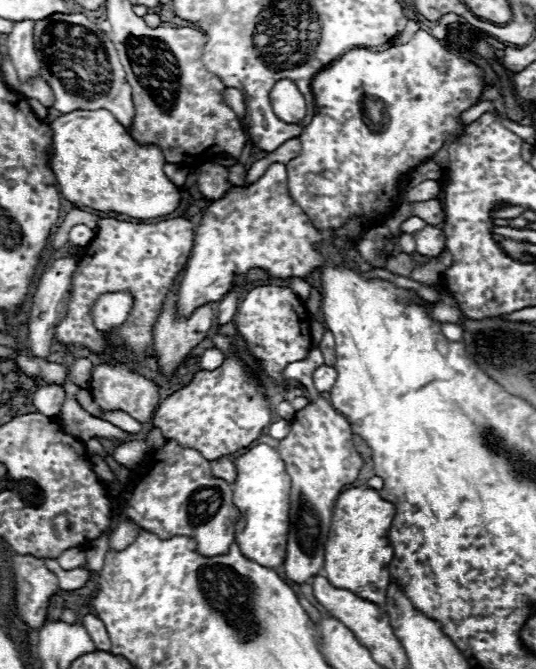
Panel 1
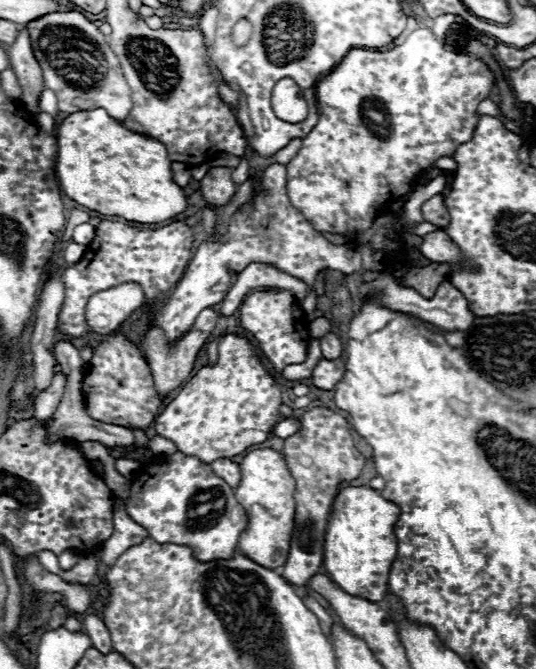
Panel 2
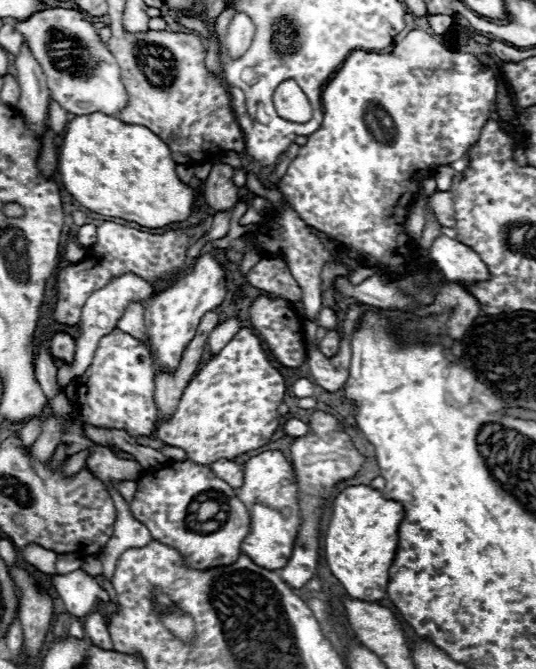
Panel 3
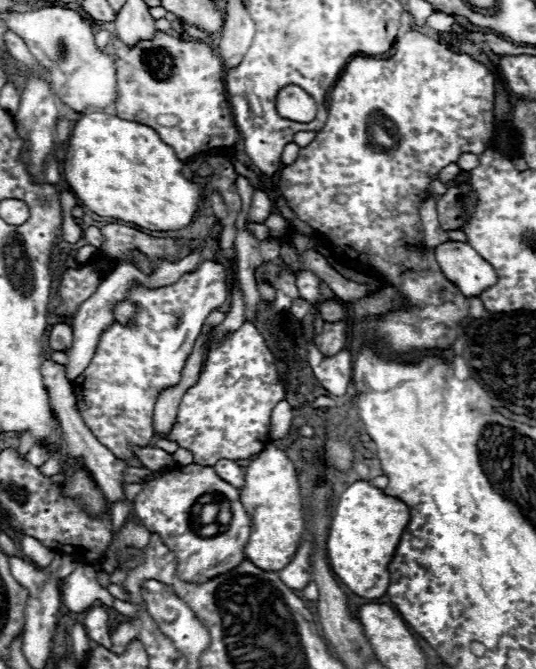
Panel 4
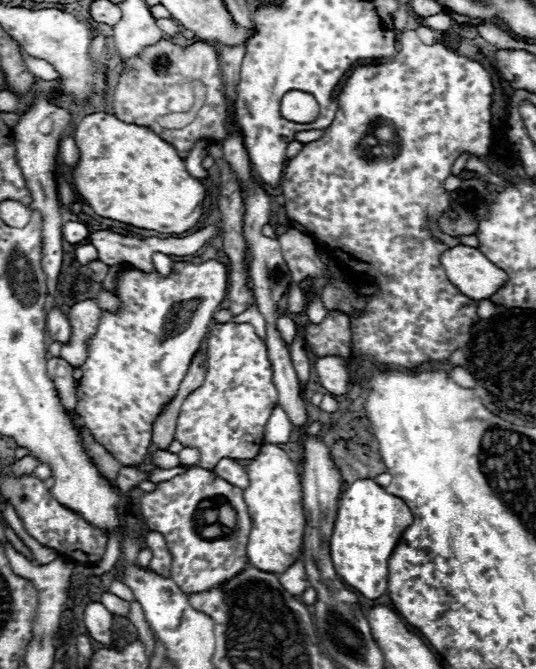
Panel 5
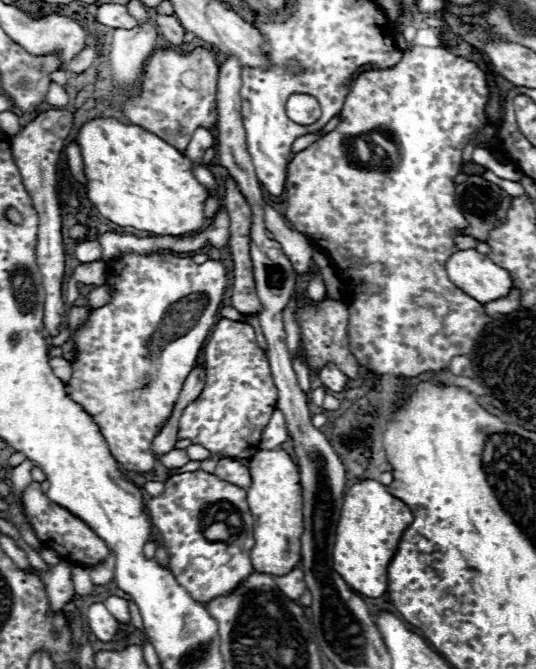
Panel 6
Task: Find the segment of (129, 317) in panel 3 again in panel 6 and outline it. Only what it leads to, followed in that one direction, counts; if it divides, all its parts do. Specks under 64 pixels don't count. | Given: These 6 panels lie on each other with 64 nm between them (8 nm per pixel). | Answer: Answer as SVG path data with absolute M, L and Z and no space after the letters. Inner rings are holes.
M106 286L94 288L94 290L90 292L90 296L88 296L88 306L92 306L92 308L102 308L102 306L106 306L108 302L110 302L110 290L108 290Z

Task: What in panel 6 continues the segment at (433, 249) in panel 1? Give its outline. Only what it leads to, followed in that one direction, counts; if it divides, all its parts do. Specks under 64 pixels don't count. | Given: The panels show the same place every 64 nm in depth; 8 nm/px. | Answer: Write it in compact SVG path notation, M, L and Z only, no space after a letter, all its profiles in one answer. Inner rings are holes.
M472 248L454 252L446 260L446 272L462 292L480 304L486 300L504 298L512 288L510 274L496 266L488 256Z

